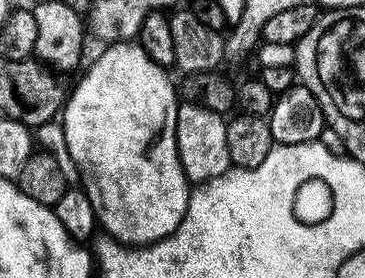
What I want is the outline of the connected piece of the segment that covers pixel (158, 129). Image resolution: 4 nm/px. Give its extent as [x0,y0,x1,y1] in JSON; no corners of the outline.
[62,41,190,248]

